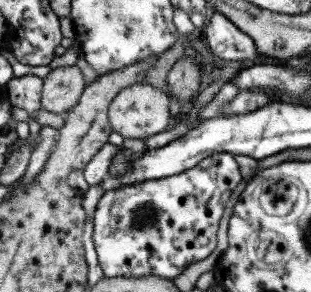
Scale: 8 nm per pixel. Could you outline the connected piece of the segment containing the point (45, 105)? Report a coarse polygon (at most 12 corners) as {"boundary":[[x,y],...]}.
{"boundary":[[77,66],[43,78],[41,108],[62,114],[87,83]]}

